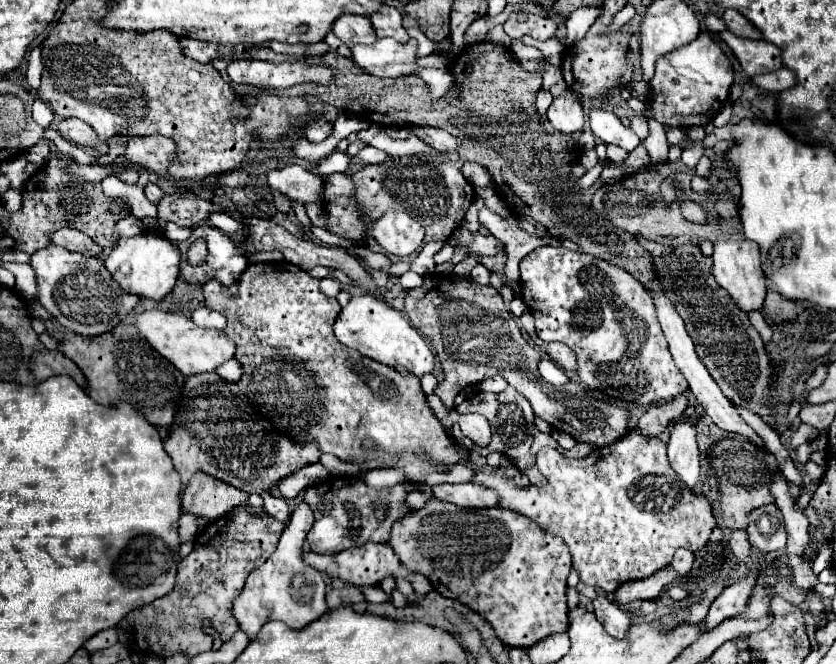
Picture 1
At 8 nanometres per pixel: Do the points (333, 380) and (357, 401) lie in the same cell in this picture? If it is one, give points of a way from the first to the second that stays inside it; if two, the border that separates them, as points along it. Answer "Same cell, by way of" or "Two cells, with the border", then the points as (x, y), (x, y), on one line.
Same cell, by way of (344, 393)

